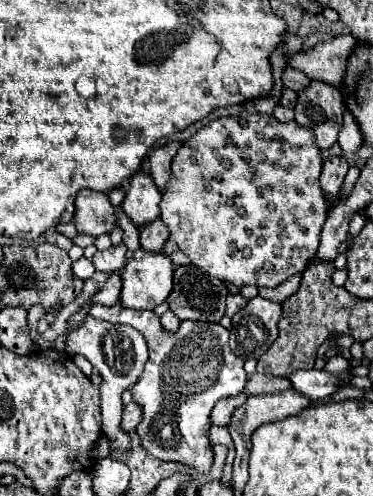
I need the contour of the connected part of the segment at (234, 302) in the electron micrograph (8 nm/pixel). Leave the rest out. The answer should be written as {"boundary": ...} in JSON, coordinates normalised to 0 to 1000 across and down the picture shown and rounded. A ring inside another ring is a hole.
{"boundary":[[[611,593],[606,613],[611,613],[611,621],[606,621],[606,637],[622,641],[633,629],[643,629],[643,625],[665,613],[665,605],[660,605],[649,593]]]}

